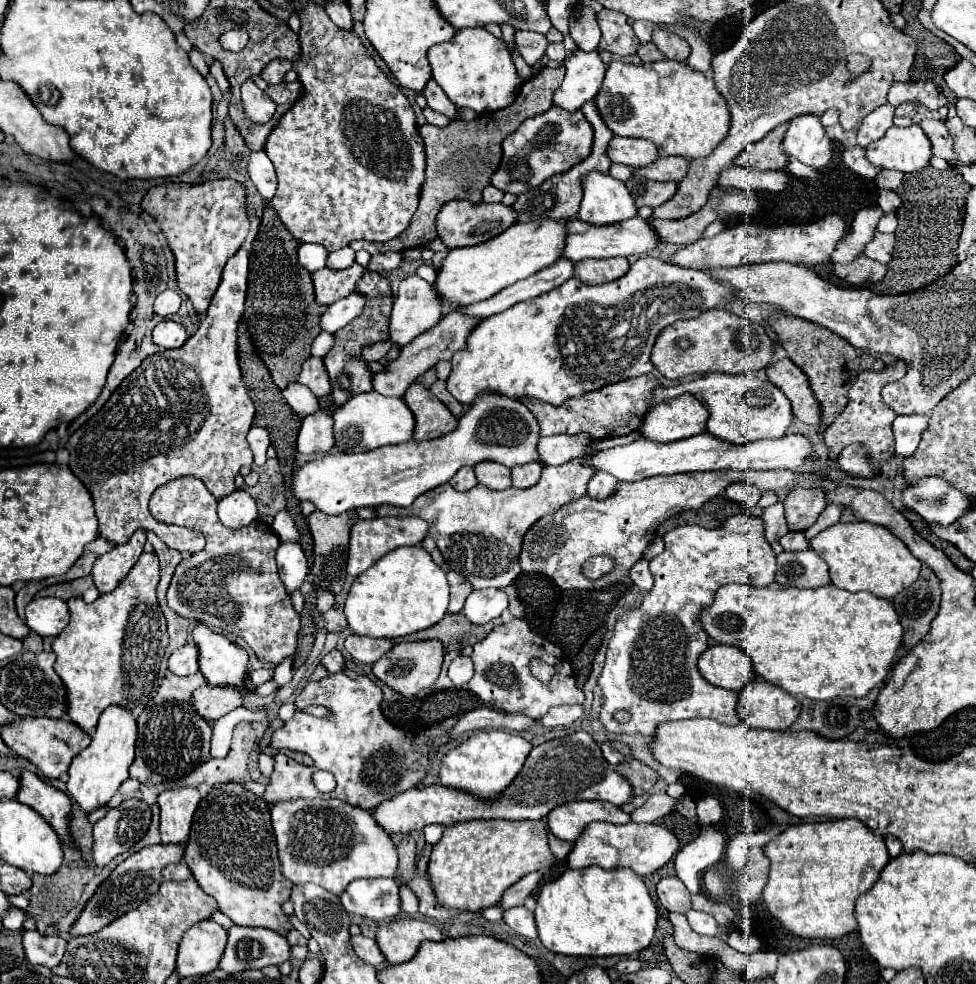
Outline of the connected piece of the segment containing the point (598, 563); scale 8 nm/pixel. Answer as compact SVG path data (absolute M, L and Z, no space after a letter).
M596 556L596 558L590 558L584 564L584 574L588 578L600 578L600 576L608 574L612 570L612 566L614 566L612 558L608 558L608 556Z

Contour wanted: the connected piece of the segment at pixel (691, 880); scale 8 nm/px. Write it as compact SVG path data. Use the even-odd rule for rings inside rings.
M702 826L700 836L676 854L676 876L684 882L690 894L698 894L702 890L702 874L722 860L724 844L724 836L718 830L712 826Z

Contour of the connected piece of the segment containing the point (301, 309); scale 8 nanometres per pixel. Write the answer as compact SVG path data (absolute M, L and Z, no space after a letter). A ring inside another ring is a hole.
M266 202L260 230L250 250L244 322L248 324L260 358L268 366L270 376L280 390L296 382L302 362L306 362L306 356L310 356L310 344L320 334L318 322L326 310L314 302L312 278L310 272L298 262L298 248L300 242L292 238L286 226L282 226L278 214L274 214L270 202Z

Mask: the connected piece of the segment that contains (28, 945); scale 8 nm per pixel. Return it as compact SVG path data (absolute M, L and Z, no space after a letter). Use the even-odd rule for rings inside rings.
M22 930L22 944L26 958L32 964L42 964L46 968L54 968L60 964L64 950L66 950L66 940L60 936L42 936L36 930Z

